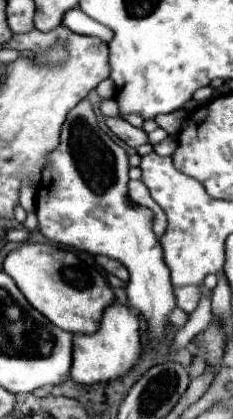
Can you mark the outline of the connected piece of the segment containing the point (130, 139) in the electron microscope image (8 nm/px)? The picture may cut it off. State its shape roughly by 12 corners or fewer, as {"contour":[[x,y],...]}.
{"contour":[[107,117],[105,125],[129,147],[147,143],[147,133],[125,119]]}

